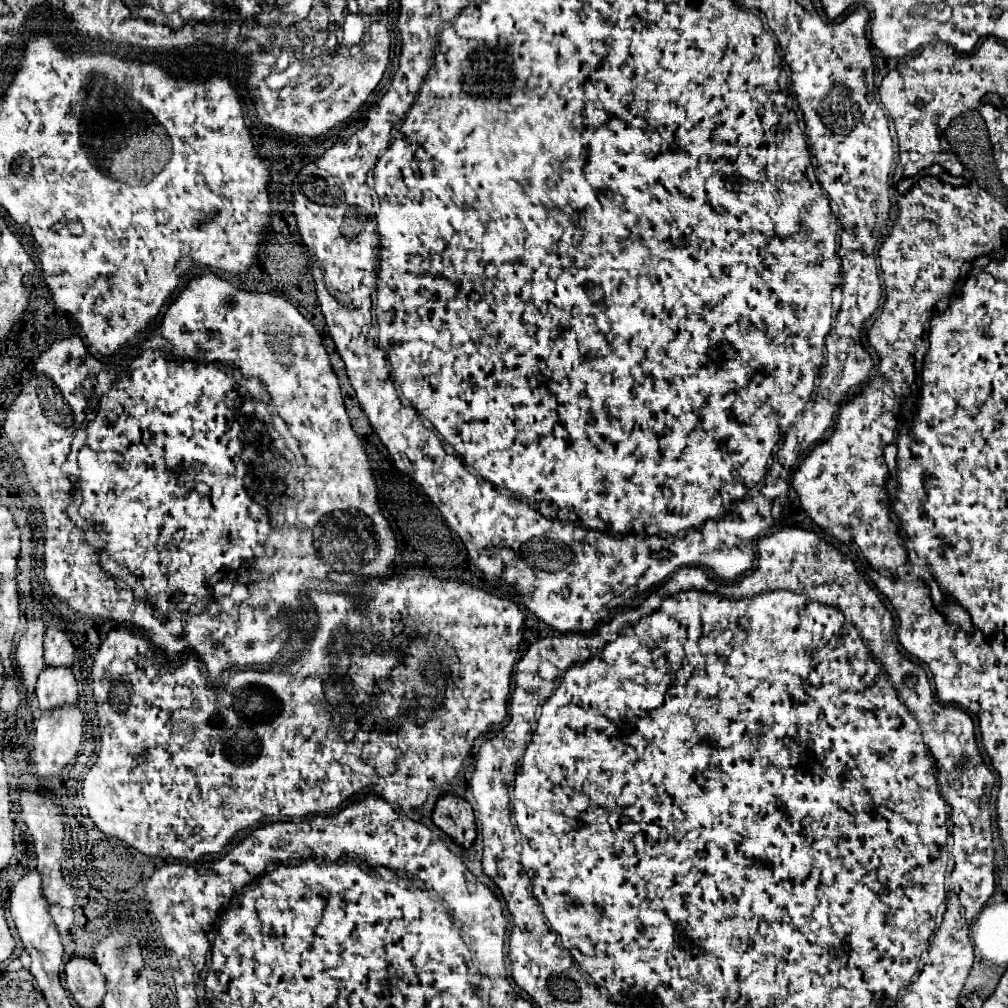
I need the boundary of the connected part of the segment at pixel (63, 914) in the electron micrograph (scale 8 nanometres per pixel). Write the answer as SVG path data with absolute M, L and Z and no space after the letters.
M50 906L50 916L52 916L60 934L66 934L70 930L72 920L74 920L72 910L66 910L66 908L60 908L60 906Z

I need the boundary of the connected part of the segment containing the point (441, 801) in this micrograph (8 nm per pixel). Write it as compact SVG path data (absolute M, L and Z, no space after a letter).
M452 792L442 794L438 798L432 820L440 830L444 830L448 836L452 836L464 848L468 848L476 838L474 810L472 810L470 802L458 798Z

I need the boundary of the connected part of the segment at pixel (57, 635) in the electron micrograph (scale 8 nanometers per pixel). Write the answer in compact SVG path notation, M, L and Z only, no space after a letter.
M48 628L44 636L44 662L46 666L72 666L74 648L64 632Z

